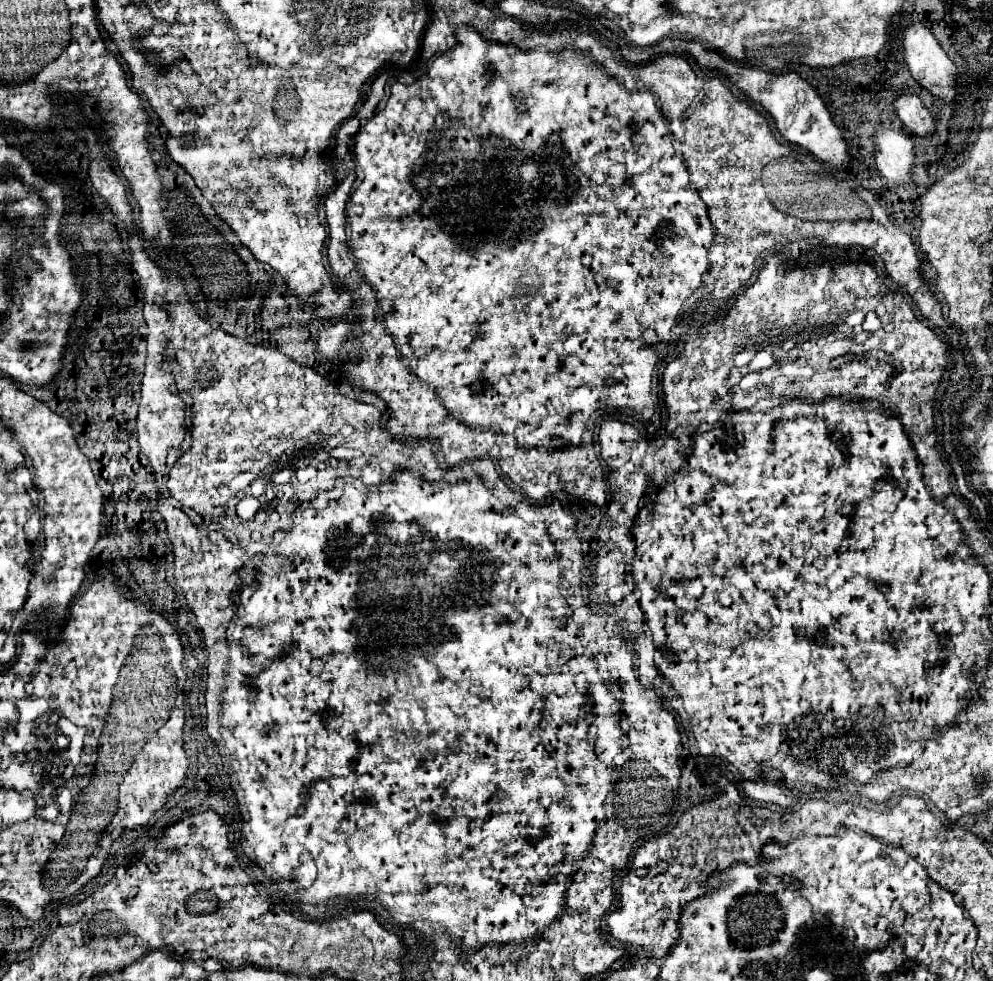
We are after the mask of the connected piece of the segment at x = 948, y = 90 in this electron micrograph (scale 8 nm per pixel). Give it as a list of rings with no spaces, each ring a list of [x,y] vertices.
[[[911,22],[901,32],[901,44],[903,44],[905,64],[907,64],[909,72],[911,72],[911,76],[923,88],[927,88],[933,96],[939,96],[945,102],[953,102],[953,98],[955,98],[955,74],[957,74],[957,70],[955,70],[955,64],[949,60],[949,56],[939,46],[939,42],[935,40],[935,36],[931,34],[931,30],[925,24],[921,24],[921,22]]]

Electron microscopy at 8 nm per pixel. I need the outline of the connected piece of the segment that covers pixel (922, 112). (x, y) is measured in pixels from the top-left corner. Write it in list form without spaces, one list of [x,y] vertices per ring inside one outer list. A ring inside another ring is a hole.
[[[903,92],[897,94],[893,100],[893,110],[899,116],[899,120],[913,132],[919,136],[931,136],[931,132],[935,132],[935,124],[931,114],[927,112],[927,108],[923,106],[921,98],[913,92]]]

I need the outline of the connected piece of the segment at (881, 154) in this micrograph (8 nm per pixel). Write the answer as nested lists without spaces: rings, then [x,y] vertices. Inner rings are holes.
[[[879,128],[873,134],[877,146],[875,164],[887,180],[895,184],[907,184],[913,168],[913,140],[901,132]]]

